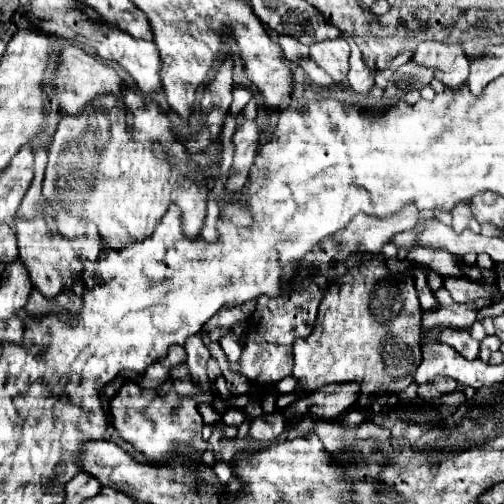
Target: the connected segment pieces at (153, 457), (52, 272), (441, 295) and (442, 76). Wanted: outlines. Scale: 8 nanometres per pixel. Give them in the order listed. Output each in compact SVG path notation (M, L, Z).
M178 364L170 370L170 378L152 390L140 388L134 382L122 384L122 388L110 400L110 416L116 432L132 444L138 452L146 456L148 462L166 462L178 456L178 450L186 446L188 450L204 452L206 442L202 440L204 420L196 410L198 402L208 400L212 390L200 390L190 374L186 364Z
M42 212L36 220L30 220L30 222L16 218L14 228L18 234L18 250L20 250L18 260L24 264L26 272L30 276L32 288L36 288L44 298L54 298L66 290L72 290L74 278L82 280L82 274L84 274L82 260L84 258L96 260L98 248L90 246L86 240L70 242L66 238L60 238L56 232L50 232L48 224L50 224L50 220L48 220L46 212Z
M440 288L434 292L434 298L438 302L436 308L422 312L422 328L470 328L476 322L476 312L482 306L488 306L490 300L480 298L470 304L458 304L450 298L446 288Z
M420 44L412 62L434 70L434 78L452 90L460 90L470 72L470 62L462 48L446 48L446 44Z

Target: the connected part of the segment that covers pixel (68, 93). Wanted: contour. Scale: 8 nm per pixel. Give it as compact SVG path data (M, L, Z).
M66 46L64 48L62 58L60 58L60 64L58 64L56 78L54 78L54 86L56 86L58 94L60 94L60 98L58 98L60 104L64 108L70 108L72 114L80 114L90 100L94 100L96 96L102 96L102 94L112 94L116 98L122 98L124 96L122 84L124 82L116 74L116 70L112 66L108 66L104 60L86 54L78 46Z

